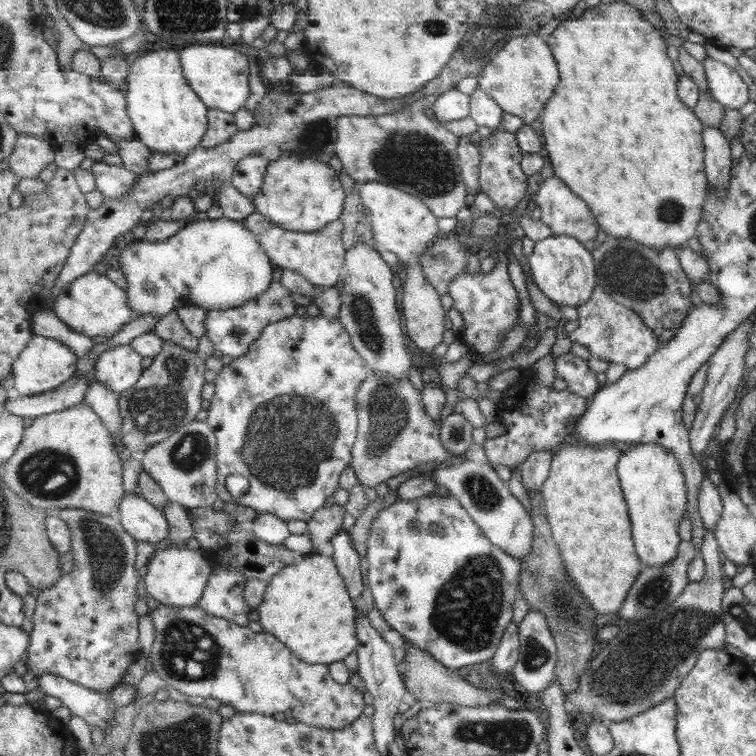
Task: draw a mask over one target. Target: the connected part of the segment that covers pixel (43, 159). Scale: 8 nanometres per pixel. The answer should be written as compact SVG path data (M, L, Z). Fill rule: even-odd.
M31 134L19 135L16 151L9 158L9 166L21 178L36 178L50 164L57 162L57 146Z

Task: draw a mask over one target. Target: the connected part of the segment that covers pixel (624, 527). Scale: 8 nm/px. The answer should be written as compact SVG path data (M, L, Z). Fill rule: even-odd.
M576 443L558 447L554 452L548 479L540 491L546 502L548 522L552 522L552 534L556 534L560 550L564 550L564 566L568 566L568 576L599 614L618 614L630 587L644 569L634 548L627 504L617 472L623 450L624 447L617 444L584 446Z

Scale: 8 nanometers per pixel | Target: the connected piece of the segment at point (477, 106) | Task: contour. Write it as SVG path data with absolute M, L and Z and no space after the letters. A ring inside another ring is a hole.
M479 88L472 94L471 116L479 126L487 126L495 131L502 129L505 110L503 106L484 89Z

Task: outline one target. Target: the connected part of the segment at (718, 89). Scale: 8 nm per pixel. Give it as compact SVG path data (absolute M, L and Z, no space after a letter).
M706 57L702 62L711 95L724 108L742 108L748 98L748 85L731 67Z

